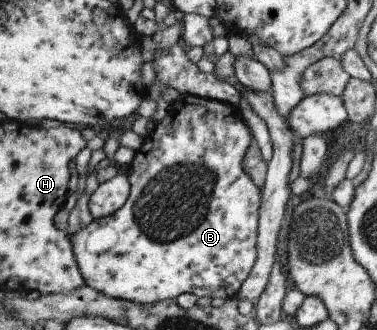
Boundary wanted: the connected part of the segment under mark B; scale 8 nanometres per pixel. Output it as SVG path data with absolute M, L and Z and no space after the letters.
M185 94L177 101L170 103L166 114L161 121L157 121L148 136L143 137L143 142L138 150L134 151L133 158L125 174L129 184L128 197L125 204L118 208L113 214L103 218L92 218L91 222L77 230L75 234L66 234L69 241L79 274L87 286L95 289L105 296L131 301L137 304L153 304L157 301L174 300L176 296L183 293L193 293L197 298L207 296L209 298L229 299L234 297L241 283L251 272L255 258L257 258L257 216L261 206L261 189L257 188L249 175L243 171L243 156L249 148L251 134L249 129L239 118L237 108L233 105L223 104L211 99L205 99L193 94Z

